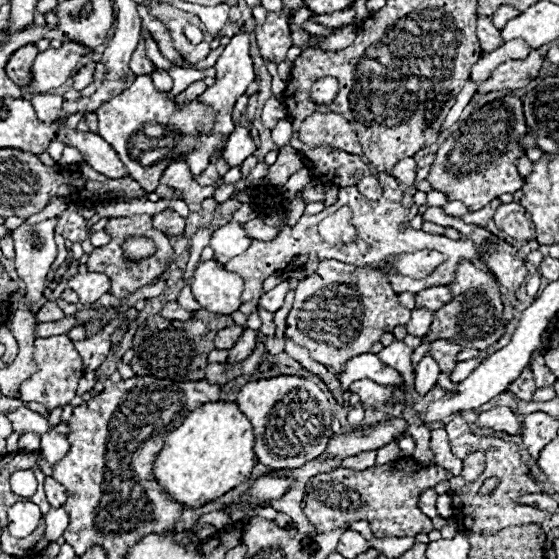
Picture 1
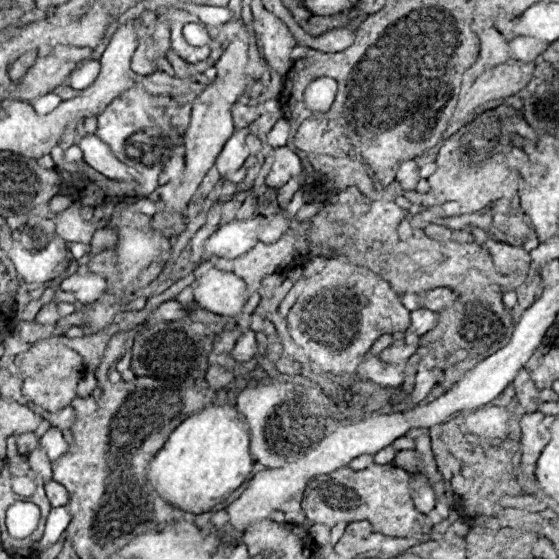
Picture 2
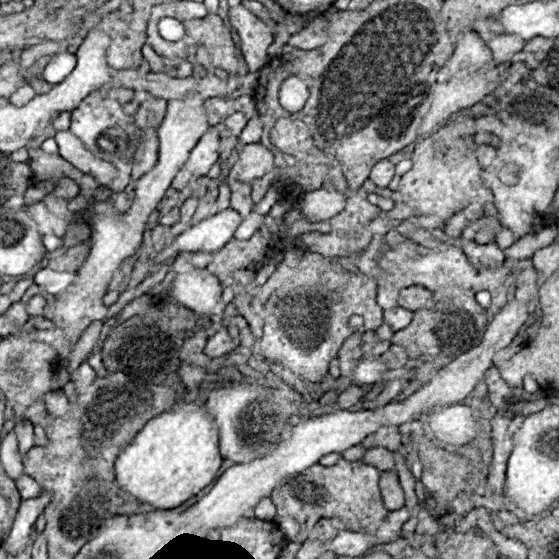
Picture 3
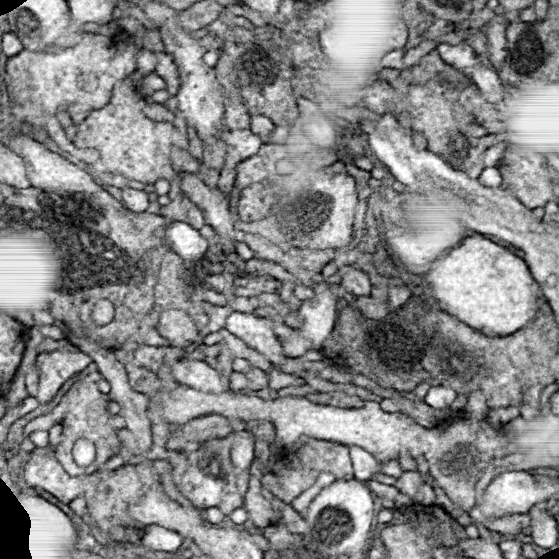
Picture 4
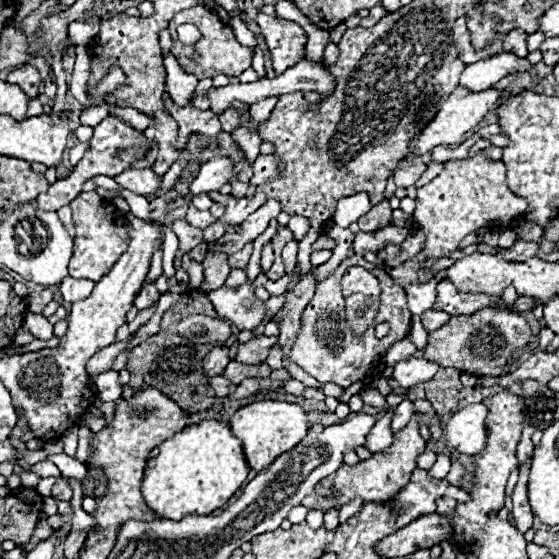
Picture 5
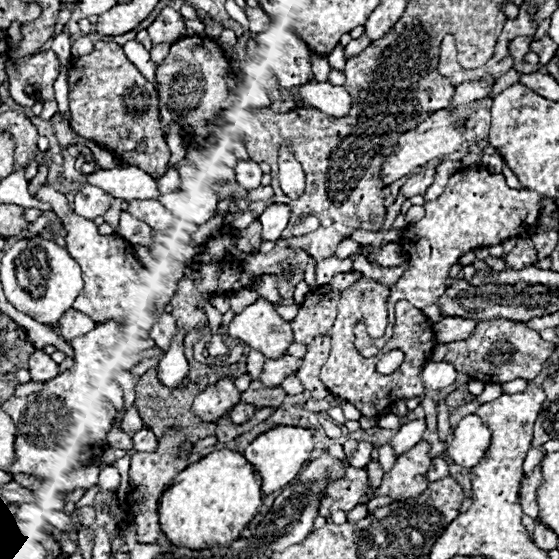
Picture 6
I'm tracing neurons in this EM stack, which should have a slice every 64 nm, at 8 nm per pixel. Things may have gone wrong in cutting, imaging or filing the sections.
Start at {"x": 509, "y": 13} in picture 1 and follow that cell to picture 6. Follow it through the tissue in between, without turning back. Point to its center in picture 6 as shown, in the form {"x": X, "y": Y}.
{"x": 519, "y": 48}

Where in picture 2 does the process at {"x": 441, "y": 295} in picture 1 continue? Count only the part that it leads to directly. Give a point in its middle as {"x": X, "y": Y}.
{"x": 437, "y": 300}

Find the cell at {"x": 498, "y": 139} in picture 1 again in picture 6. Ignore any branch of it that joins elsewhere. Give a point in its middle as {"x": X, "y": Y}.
{"x": 479, "y": 209}

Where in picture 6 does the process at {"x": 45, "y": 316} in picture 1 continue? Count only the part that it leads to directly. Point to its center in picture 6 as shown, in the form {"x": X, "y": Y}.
{"x": 42, "y": 368}

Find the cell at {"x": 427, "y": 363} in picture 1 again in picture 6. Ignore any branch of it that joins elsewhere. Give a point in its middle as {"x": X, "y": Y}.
{"x": 411, "y": 435}

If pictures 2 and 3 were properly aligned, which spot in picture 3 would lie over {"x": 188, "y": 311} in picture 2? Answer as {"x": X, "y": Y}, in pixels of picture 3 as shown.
{"x": 161, "y": 306}

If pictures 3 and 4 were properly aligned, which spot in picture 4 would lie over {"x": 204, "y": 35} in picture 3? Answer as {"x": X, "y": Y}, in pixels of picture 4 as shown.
{"x": 76, "y": 417}

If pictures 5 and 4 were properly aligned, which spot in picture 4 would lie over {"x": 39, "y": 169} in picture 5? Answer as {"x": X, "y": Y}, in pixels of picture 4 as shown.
{"x": 267, "y": 544}

